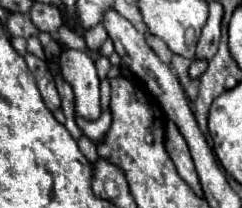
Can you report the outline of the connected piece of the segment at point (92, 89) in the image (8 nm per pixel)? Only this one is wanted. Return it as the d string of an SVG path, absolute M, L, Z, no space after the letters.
M62 50L60 68L64 80L74 90L76 116L84 120L98 120L100 110L100 80L96 74L94 60L80 50Z

